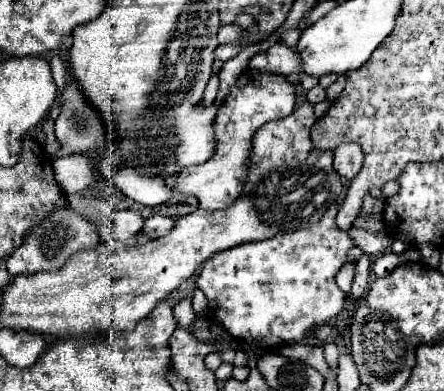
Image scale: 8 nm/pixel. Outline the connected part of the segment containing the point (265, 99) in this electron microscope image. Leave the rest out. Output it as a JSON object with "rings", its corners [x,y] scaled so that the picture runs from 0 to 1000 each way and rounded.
{"rings":[[[547,184],[529,215],[511,256],[493,271],[493,292],[484,307],[489,338],[489,384],[475,409],[448,425],[426,425],[403,440],[403,450],[385,450],[376,465],[390,486],[435,496],[448,512],[448,532],[462,537],[498,537],[511,532],[534,501],[543,501],[543,471],[552,465],[552,440],[561,425],[561,379],[570,363],[570,343],[610,307],[633,307],[651,297],[664,276],[664,215],[651,210],[633,189],[610,184]]]}

